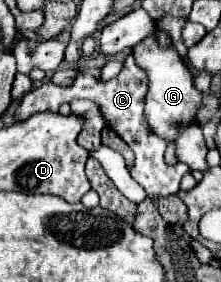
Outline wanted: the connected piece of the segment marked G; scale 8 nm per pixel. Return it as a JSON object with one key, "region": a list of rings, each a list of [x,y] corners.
{"region":[[[155,27],[153,35],[139,41],[139,45],[133,47],[133,57],[139,67],[149,75],[149,89],[145,97],[145,119],[149,121],[149,127],[155,135],[175,141],[179,137],[179,129],[183,129],[185,121],[197,119],[197,109],[201,105],[201,91],[195,89],[189,69],[185,67],[183,59],[179,57],[175,47],[161,47],[159,41],[159,29]]]}

